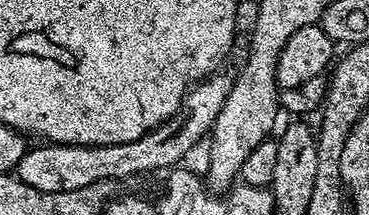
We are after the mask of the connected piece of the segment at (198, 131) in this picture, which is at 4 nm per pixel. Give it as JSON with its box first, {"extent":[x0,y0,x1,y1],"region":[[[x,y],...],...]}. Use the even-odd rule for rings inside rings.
{"extent":[17,73,233,193],"region":[[[216,73],[199,80],[187,92],[175,115],[170,115],[164,123],[157,125],[149,133],[119,145],[65,145],[64,143],[44,142],[43,147],[28,146],[21,157],[17,174],[25,185],[41,189],[45,193],[73,193],[73,189],[85,189],[85,185],[120,181],[130,175],[143,175],[146,171],[159,171],[162,167],[174,168],[199,142],[208,138],[211,126],[217,121],[225,99],[233,82],[232,76]]]}

